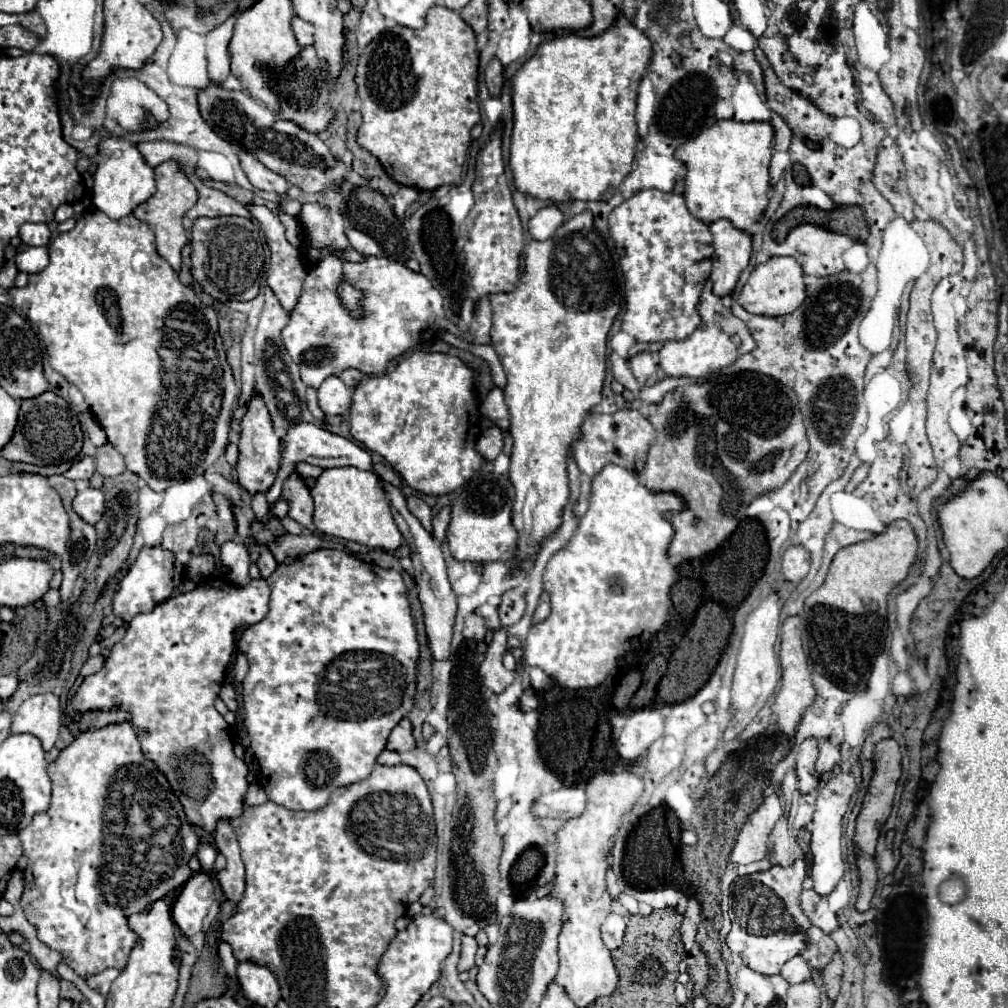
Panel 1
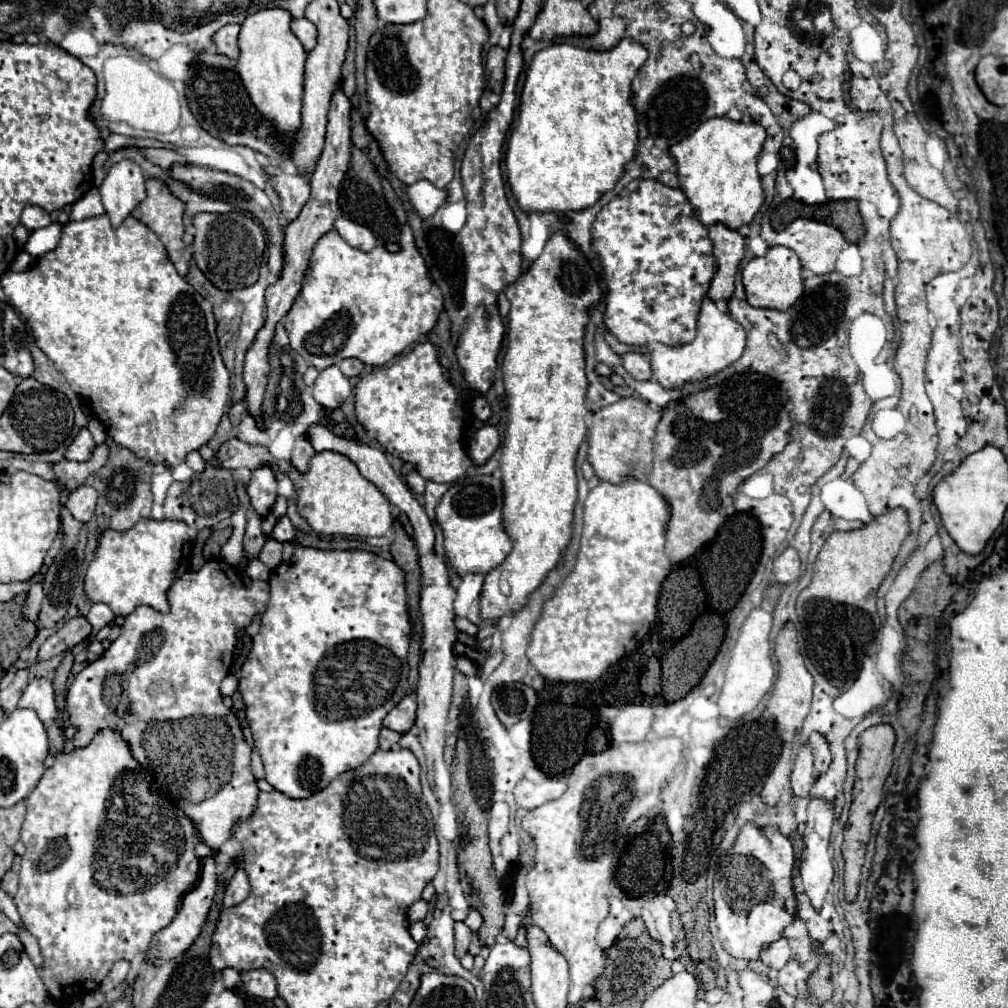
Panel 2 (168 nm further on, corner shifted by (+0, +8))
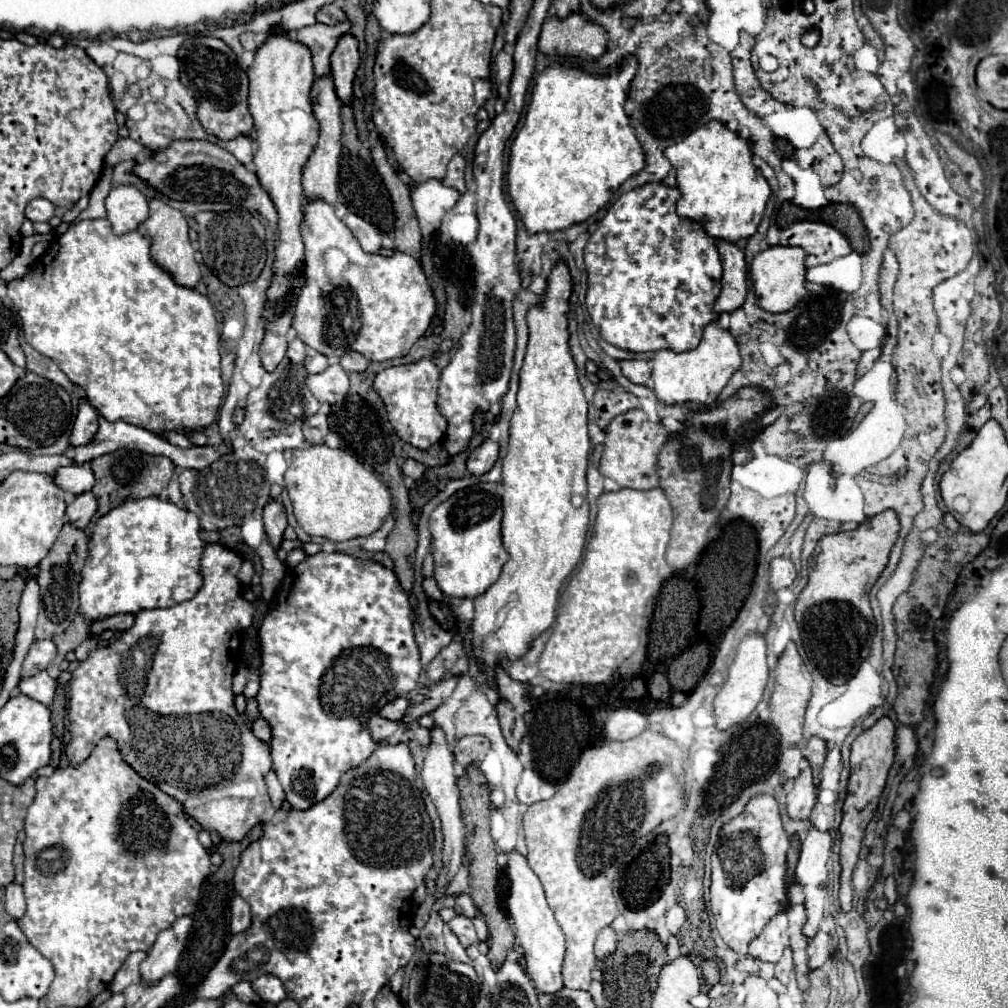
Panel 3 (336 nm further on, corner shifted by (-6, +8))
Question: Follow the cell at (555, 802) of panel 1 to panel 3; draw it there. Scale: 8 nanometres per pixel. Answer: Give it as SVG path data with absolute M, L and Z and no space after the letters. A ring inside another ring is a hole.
M525 769L521 775L521 781L517 785L517 797L525 805L533 805L537 801L547 801L557 793L555 785L541 779L535 771Z

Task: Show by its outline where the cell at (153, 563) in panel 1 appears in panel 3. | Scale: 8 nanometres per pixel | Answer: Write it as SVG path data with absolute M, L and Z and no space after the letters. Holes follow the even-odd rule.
M149 497L149 499L139 499L139 501L125 501L121 507L115 507L113 511L109 511L105 517L101 517L95 525L95 531L91 535L89 541L89 557L85 561L83 567L83 579L81 579L81 587L79 587L79 613L89 619L103 619L103 617L111 617L111 615L119 615L119 613L137 613L141 609L165 609L165 607L173 607L177 603L189 601L193 599L193 595L199 591L201 587L201 575L199 575L199 561L203 555L203 541L199 537L199 519L195 513L185 511L177 505L173 505L171 501L163 501L159 497Z

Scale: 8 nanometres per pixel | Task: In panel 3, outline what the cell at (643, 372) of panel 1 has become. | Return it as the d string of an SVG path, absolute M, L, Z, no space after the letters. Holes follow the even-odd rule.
M639 359L621 361L621 371L633 383L639 383L639 385L651 383L651 363L649 361L639 361Z

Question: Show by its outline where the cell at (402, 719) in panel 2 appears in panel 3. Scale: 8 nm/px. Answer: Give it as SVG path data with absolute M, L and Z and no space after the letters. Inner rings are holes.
M397 697L395 701L387 703L387 705L379 711L379 715L385 717L385 719L391 719L391 721L399 721L399 719L405 715L407 707L409 707L409 701L407 701L405 697Z

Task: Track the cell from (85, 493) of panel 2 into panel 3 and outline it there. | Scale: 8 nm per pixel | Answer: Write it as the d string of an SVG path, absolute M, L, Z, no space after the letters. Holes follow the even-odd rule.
M87 491L87 493L77 495L67 505L67 513L65 515L67 515L69 523L73 523L79 529L85 529L89 525L91 517L95 515L95 511L97 511L97 499L95 499L95 495L91 491Z

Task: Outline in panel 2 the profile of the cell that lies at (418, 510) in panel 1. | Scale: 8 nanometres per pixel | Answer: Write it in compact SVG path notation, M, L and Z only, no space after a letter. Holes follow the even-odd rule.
M411 471L411 473L407 473L407 477L405 477L405 481L407 481L407 485L415 491L415 493L423 493L425 491L425 479L417 473L417 471Z

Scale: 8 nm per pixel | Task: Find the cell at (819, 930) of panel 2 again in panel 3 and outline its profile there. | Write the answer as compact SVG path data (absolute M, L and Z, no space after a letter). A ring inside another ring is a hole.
M817 931L817 935L809 941L807 945L807 963L811 969L823 967L823 963L833 955L833 945L831 945L831 933Z

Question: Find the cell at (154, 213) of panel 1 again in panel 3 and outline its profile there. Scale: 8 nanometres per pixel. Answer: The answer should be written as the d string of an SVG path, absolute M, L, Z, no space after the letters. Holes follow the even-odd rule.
M155 197L149 201L149 217L147 221L143 221L139 227L137 227L143 235L151 237L153 239L153 247L151 247L151 255L155 259L157 265L165 267L173 279L177 279L177 283L185 285L185 287L195 287L197 281L201 279L201 271L199 271L199 265L195 261L195 251L189 243L189 237L187 237L187 221L183 217L181 211L169 207L163 199Z

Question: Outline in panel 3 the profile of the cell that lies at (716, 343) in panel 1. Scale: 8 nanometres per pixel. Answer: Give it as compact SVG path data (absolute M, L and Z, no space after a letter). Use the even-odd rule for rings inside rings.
M717 321L709 323L703 331L701 343L685 353L657 351L653 357L653 389L659 401L673 405L681 401L695 401L711 405L717 401L717 395L727 385L731 375L741 367L741 355L737 339L731 331L723 329Z

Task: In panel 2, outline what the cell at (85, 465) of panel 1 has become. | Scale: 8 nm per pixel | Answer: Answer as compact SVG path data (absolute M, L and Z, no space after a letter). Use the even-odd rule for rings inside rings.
M83 427L77 437L73 439L73 443L67 447L65 451L65 457L71 459L71 461L87 461L91 457L91 451L95 449L95 443L93 443L93 437L91 433Z

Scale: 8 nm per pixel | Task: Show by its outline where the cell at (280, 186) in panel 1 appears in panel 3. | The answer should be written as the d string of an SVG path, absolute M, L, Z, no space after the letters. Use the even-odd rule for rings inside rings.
M323 199L303 201L301 235L305 243L305 285L295 299L293 321L299 339L329 359L339 359L349 351L357 351L369 361L405 357L413 343L417 343L425 335L437 309L421 261L401 251L395 251L389 257L365 253L353 233L345 227L345 223L335 217L333 207Z

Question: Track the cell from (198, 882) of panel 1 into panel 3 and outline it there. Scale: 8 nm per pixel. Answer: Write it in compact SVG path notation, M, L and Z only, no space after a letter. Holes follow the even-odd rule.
M185 915L179 917L169 929L157 935L153 947L147 953L147 959L141 963L143 981L147 981L149 985L157 983L161 977L177 969L177 963L187 945L191 929L193 929L193 917Z

